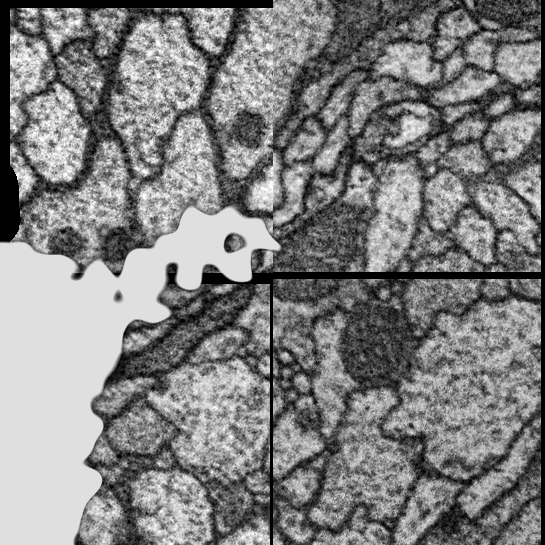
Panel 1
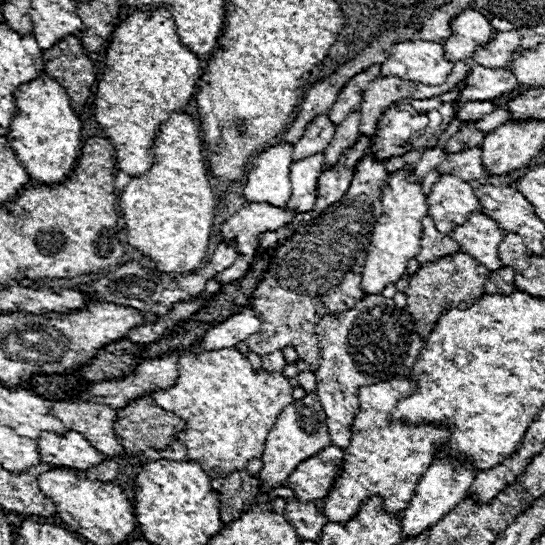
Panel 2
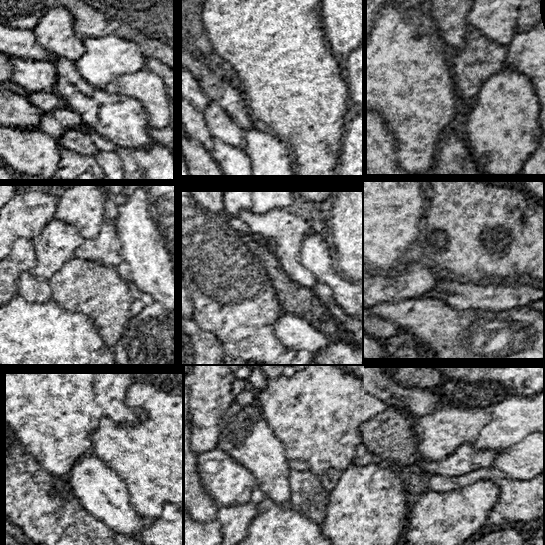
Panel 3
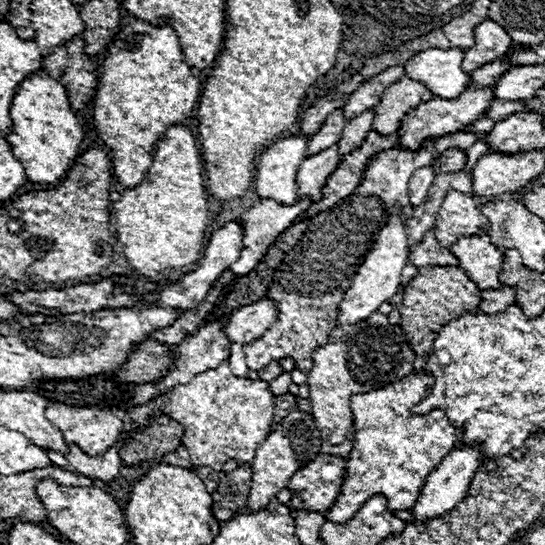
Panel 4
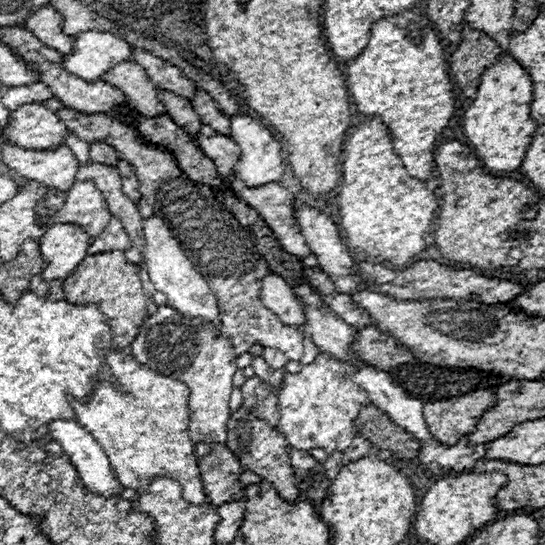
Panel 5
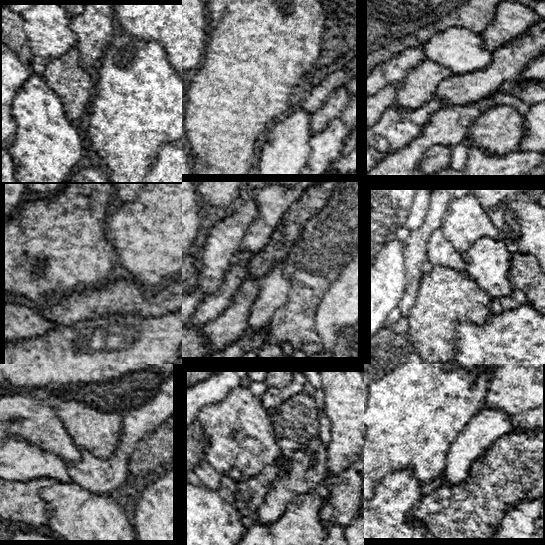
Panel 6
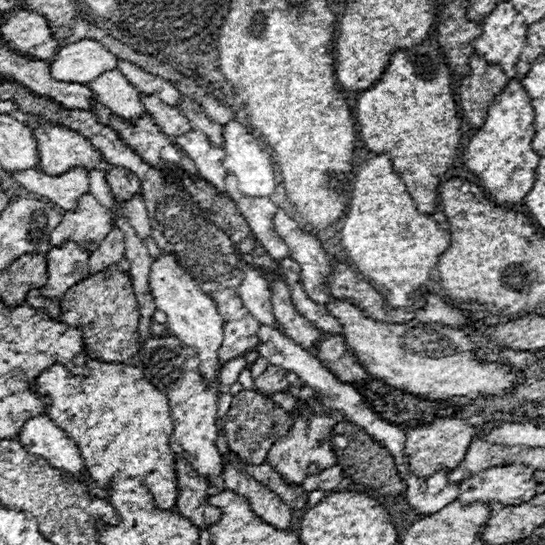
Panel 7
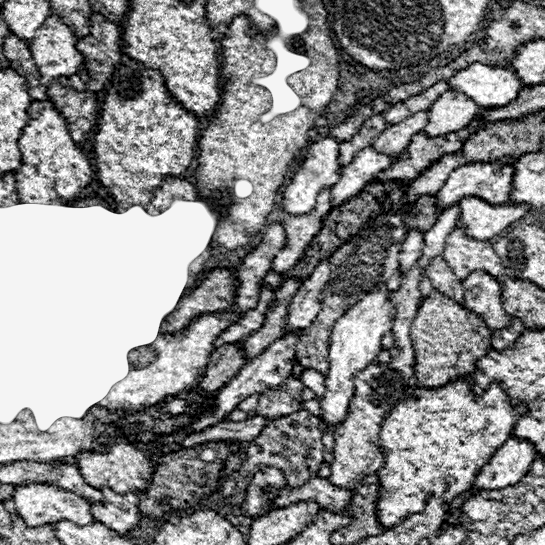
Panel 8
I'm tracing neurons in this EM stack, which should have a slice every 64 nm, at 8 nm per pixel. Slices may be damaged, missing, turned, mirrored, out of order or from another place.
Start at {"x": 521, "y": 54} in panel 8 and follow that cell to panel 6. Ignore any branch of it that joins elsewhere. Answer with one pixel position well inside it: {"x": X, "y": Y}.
{"x": 510, "y": 19}

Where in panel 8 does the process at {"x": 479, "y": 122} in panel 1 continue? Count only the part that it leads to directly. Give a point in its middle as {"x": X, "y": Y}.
{"x": 424, "y": 215}

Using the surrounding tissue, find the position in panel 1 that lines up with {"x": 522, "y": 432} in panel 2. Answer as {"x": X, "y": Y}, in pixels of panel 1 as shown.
{"x": 517, "y": 438}

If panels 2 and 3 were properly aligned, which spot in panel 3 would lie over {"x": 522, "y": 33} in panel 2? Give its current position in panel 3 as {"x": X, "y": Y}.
{"x": 13, "y": 30}

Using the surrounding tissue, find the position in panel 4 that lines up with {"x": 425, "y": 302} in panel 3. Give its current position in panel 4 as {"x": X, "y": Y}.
{"x": 113, "y": 307}

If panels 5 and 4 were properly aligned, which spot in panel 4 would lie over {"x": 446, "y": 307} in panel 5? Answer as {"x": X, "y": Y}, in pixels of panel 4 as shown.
{"x": 98, "y": 321}

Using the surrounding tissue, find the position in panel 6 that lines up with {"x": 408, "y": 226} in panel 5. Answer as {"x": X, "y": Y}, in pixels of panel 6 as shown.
{"x": 143, "y": 243}

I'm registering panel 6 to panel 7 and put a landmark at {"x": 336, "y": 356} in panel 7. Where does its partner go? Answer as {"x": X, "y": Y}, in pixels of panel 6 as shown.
{"x": 201, "y": 341}

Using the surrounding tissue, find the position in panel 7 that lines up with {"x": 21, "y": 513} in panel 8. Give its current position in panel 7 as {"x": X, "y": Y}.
{"x": 524, "y": 502}

